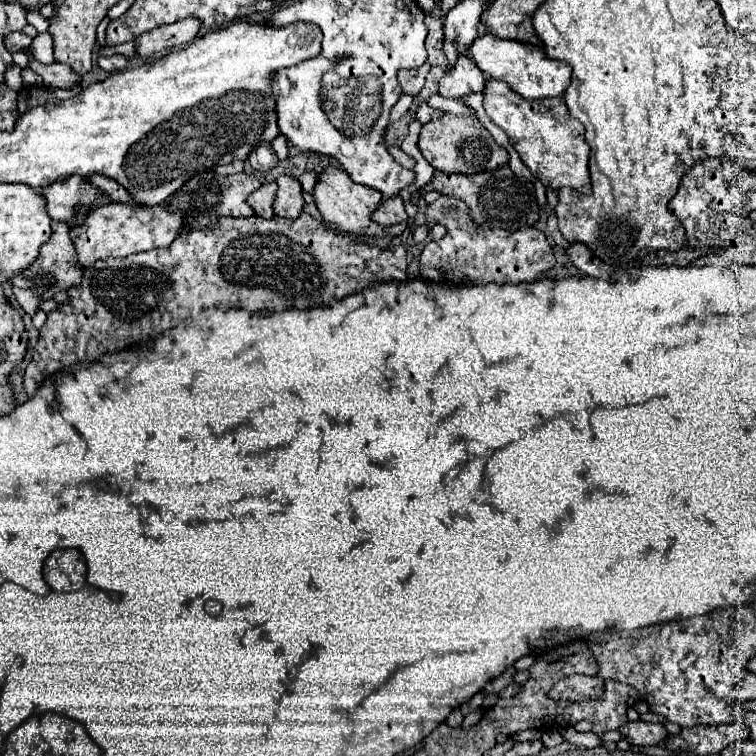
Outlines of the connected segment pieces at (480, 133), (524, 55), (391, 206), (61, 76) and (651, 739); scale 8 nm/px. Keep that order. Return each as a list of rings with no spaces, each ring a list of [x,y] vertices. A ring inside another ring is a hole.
[[[474,111],[470,115],[454,115],[454,113],[442,113],[440,119],[430,121],[422,125],[418,149],[424,155],[424,159],[438,171],[446,173],[482,173],[486,169],[496,169],[508,163],[508,153],[504,147],[500,147],[492,135],[480,125]]]
[[[492,33],[478,37],[470,45],[470,57],[480,65],[486,79],[500,79],[510,85],[512,91],[522,95],[524,99],[546,99],[546,97],[562,97],[566,87],[570,85],[572,69],[570,65],[548,59],[540,47],[524,45],[520,41],[500,39]]]
[[[396,195],[390,199],[384,199],[378,209],[372,213],[372,221],[380,223],[380,225],[394,225],[400,221],[406,221],[406,209],[404,209],[404,201]]]
[[[36,59],[30,61],[30,69],[36,71],[42,79],[44,79],[44,85],[48,87],[56,87],[56,89],[72,89],[80,83],[80,77],[78,73],[74,73],[68,65],[64,63],[52,63],[52,65],[44,65],[44,63],[38,63]]]
[[[630,721],[624,725],[620,733],[634,747],[652,747],[668,739],[668,731],[664,725],[654,725],[644,721],[634,721],[634,723]]]

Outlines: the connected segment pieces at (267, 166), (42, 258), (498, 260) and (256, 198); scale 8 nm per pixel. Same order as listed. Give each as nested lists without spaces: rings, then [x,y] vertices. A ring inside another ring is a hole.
[[[260,143],[250,153],[248,161],[250,161],[252,169],[256,169],[256,171],[270,171],[278,163],[278,157],[276,157],[276,153],[272,151],[272,147],[268,143]]]
[[[54,221],[52,237],[50,237],[50,241],[46,241],[40,247],[38,259],[32,265],[28,265],[22,273],[18,273],[18,277],[10,279],[14,297],[28,315],[34,315],[42,301],[52,299],[54,293],[58,293],[58,291],[70,289],[70,285],[76,285],[82,277],[82,269],[78,267],[78,257],[74,253],[74,243],[70,241],[68,231],[70,231],[70,225],[66,221]]]
[[[440,195],[438,201],[428,205],[428,223],[442,223],[448,227],[446,237],[430,241],[420,255],[420,275],[426,281],[446,283],[530,283],[544,271],[554,267],[552,249],[542,231],[534,227],[504,231],[504,229],[480,229],[470,221],[466,203],[456,197]]]
[[[264,183],[260,189],[256,189],[252,195],[248,195],[248,205],[254,209],[258,217],[274,217],[272,203],[274,203],[274,193],[276,193],[276,183]]]

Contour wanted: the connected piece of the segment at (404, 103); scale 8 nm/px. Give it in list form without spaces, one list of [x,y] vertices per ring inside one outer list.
[[[404,93],[404,95],[398,99],[398,103],[392,107],[390,119],[392,119],[392,121],[398,121],[404,113],[408,113],[408,109],[410,109],[410,105],[412,105],[412,99],[414,99],[412,95],[406,95],[406,93]]]

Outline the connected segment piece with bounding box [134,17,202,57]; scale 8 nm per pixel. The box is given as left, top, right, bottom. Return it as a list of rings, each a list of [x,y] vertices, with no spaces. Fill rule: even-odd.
[[[196,17],[176,21],[176,23],[170,23],[170,25],[162,25],[154,31],[138,35],[134,39],[136,53],[140,57],[150,57],[158,51],[166,51],[166,49],[172,49],[172,47],[184,47],[198,37],[200,29],[202,29],[202,23]]]

